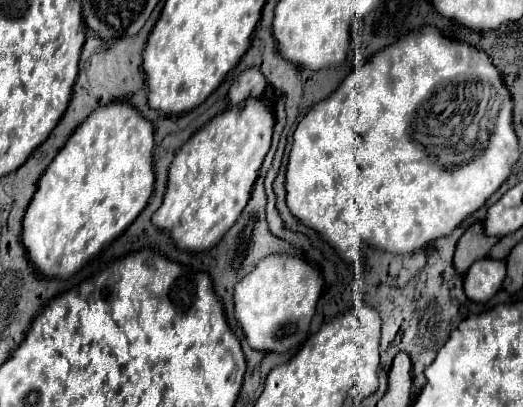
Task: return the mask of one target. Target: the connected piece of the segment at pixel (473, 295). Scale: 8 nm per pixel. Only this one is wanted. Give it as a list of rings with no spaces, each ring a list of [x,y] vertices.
[[[479,259],[465,273],[465,293],[475,303],[489,301],[505,279],[505,263],[495,259]]]

